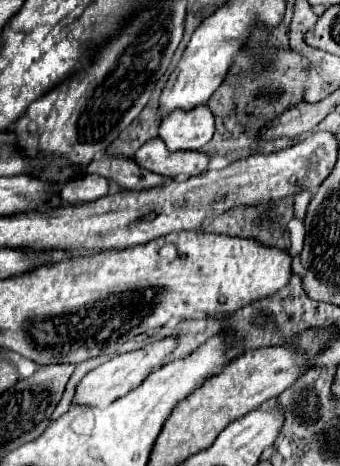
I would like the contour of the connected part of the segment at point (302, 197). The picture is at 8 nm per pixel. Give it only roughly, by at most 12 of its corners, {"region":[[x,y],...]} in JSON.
{"region":[[304,190],[295,195],[294,215],[304,220],[312,194]]}

